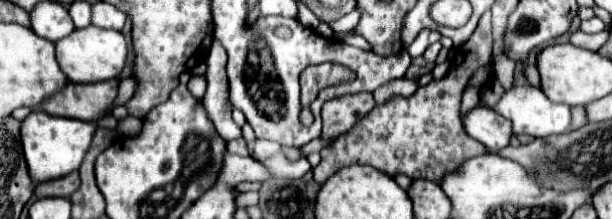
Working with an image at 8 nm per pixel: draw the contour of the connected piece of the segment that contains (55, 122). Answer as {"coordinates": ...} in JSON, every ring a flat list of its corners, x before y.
{"coordinates":[[33,111,21,123,21,143,25,161,29,167,29,175,33,183,47,183,53,179,61,179,71,171,77,171,83,163,85,153,91,147,95,135,95,127,91,123,83,123,79,119,53,117,45,111]]}

